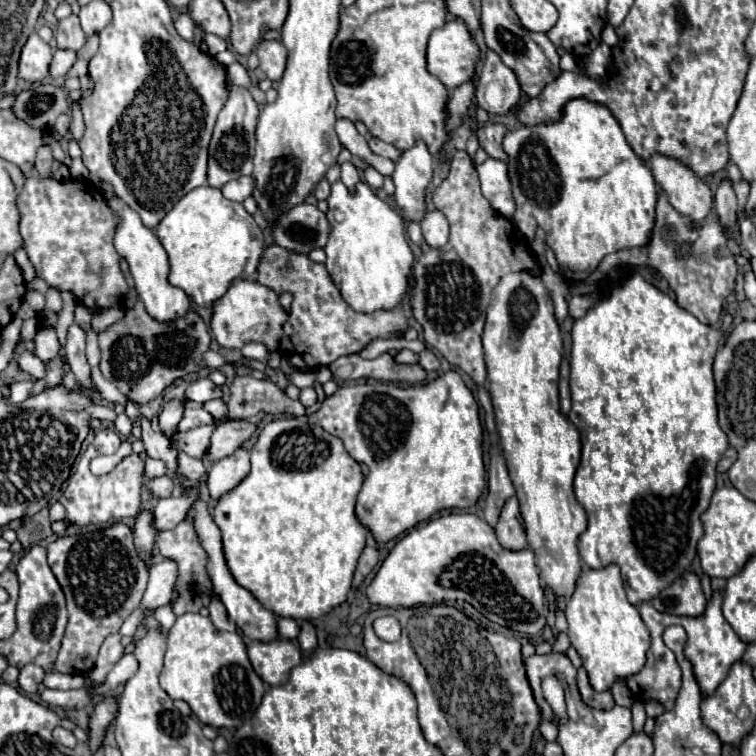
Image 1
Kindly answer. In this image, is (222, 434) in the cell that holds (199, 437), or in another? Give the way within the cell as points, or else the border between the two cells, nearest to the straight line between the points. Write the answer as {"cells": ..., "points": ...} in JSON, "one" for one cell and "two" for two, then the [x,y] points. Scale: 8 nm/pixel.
{"cells":"two","points":[[204,460],[205,451],[208,449],[210,438],[214,428]]}

